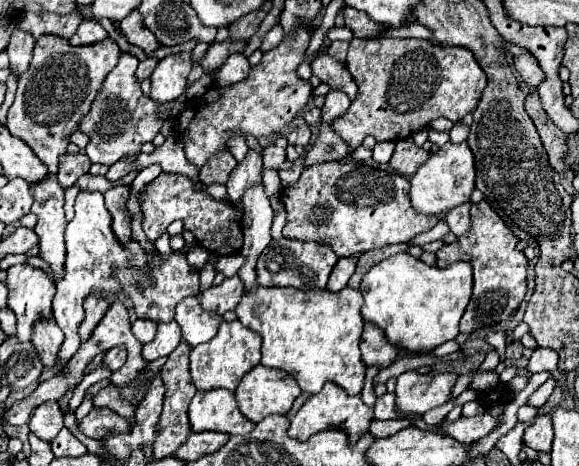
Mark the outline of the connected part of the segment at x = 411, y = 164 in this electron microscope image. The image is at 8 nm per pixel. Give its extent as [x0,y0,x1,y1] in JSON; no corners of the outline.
[390,138,430,178]

